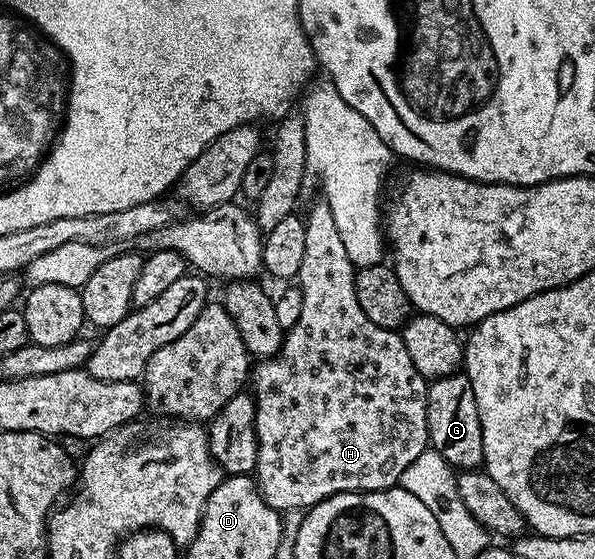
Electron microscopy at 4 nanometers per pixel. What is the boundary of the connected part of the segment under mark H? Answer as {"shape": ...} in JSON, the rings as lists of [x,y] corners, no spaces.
{"shape":[[[319,201],[310,207],[310,212],[304,215],[306,228],[304,229],[304,261],[300,261],[300,269],[296,276],[297,286],[302,288],[304,309],[300,309],[300,317],[296,325],[292,325],[284,335],[282,348],[271,359],[255,362],[252,367],[252,394],[256,405],[256,437],[258,438],[258,466],[256,468],[256,482],[258,492],[270,507],[279,513],[286,510],[309,509],[320,501],[332,497],[336,493],[345,491],[387,491],[389,487],[399,486],[404,469],[420,457],[428,449],[428,409],[426,408],[426,388],[428,381],[412,365],[412,357],[408,357],[408,349],[404,345],[398,331],[389,331],[380,325],[372,325],[368,321],[368,313],[360,309],[360,301],[356,301],[356,285],[354,284],[354,262],[348,257],[348,249],[344,249],[344,240],[340,238],[340,229],[336,225],[336,217],[332,217],[329,203]]]}

